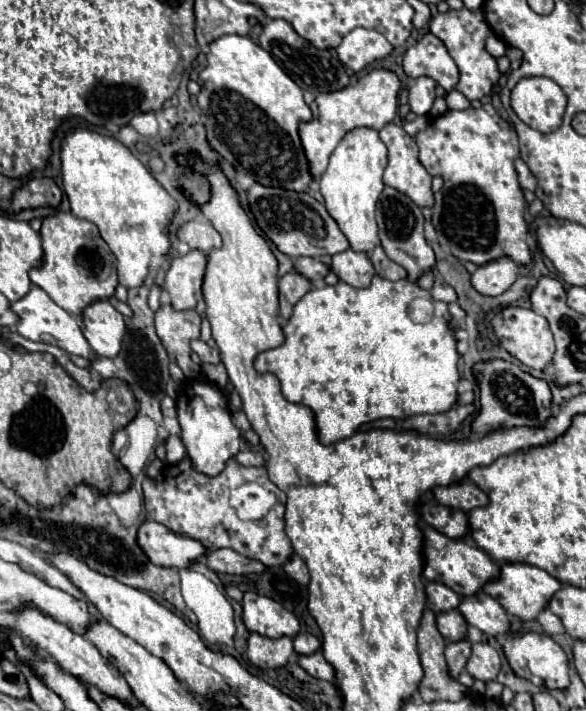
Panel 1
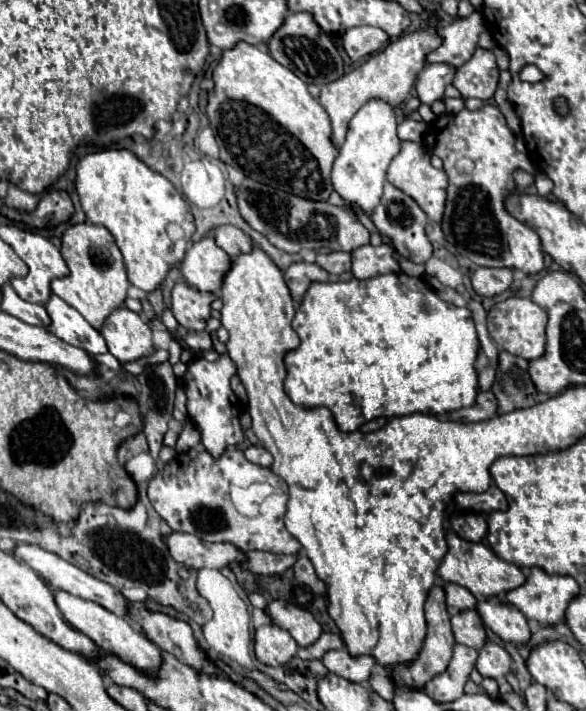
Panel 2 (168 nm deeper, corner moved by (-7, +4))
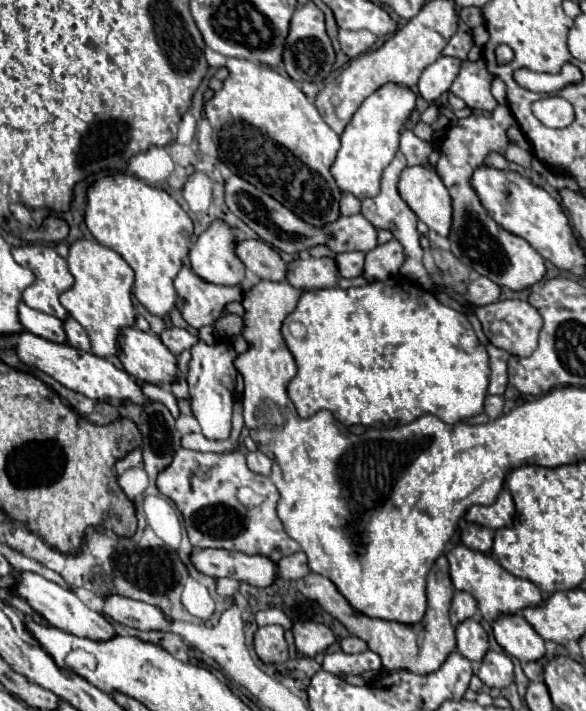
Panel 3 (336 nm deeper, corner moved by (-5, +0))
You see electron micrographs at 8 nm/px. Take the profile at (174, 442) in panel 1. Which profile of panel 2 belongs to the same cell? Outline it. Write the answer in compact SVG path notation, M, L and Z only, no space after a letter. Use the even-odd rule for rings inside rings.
M190 420L184 422L184 428L182 428L182 432L180 432L180 436L178 436L178 442L176 442L176 452L178 452L178 454L180 454L180 452L188 452L188 450L194 448L198 442L200 442L200 432L198 432L198 428L196 428Z

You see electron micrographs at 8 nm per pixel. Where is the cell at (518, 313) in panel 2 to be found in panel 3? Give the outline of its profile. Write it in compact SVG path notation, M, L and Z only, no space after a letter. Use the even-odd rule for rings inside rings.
M498 300L494 304L476 308L476 316L482 324L486 338L494 346L498 346L510 354L516 354L516 356L530 356L536 350L538 332L542 328L542 316L528 302L524 302L524 300Z

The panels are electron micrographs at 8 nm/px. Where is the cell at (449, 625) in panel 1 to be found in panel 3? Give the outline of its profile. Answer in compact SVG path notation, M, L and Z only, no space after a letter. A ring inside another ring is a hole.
M464 620L456 628L458 638L458 652L472 662L480 662L488 652L488 634L476 620Z

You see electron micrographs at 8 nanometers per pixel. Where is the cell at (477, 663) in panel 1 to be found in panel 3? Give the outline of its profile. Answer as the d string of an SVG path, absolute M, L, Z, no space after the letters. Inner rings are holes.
M488 650L482 658L478 678L490 688L506 688L514 682L514 666L508 654Z

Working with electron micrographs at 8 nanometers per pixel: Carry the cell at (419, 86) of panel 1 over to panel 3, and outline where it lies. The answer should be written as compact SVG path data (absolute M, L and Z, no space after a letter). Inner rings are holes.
M440 56L436 62L432 62L420 76L418 92L426 102L436 102L444 92L448 92L450 84L460 72L460 58L452 56Z

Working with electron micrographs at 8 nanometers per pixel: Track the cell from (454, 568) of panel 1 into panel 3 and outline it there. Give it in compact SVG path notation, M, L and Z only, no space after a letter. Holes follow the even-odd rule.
M456 546L446 556L450 562L450 576L452 576L454 588L470 592L476 598L478 608L480 608L486 622L494 622L498 616L516 614L524 608L540 606L540 602L544 602L544 596L542 596L538 586L534 586L530 580L512 576L492 556L486 556L482 552L474 552L466 546Z

